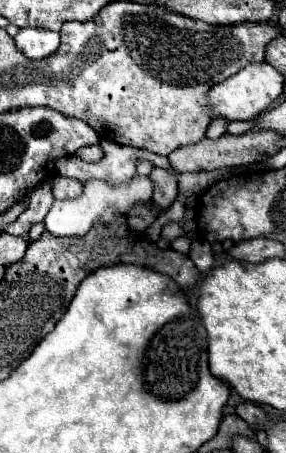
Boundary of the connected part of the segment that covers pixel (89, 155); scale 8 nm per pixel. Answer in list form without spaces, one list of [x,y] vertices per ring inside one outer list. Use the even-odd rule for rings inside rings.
[[[84,146],[82,150],[78,150],[78,158],[86,160],[86,162],[98,162],[104,156],[100,146]]]

